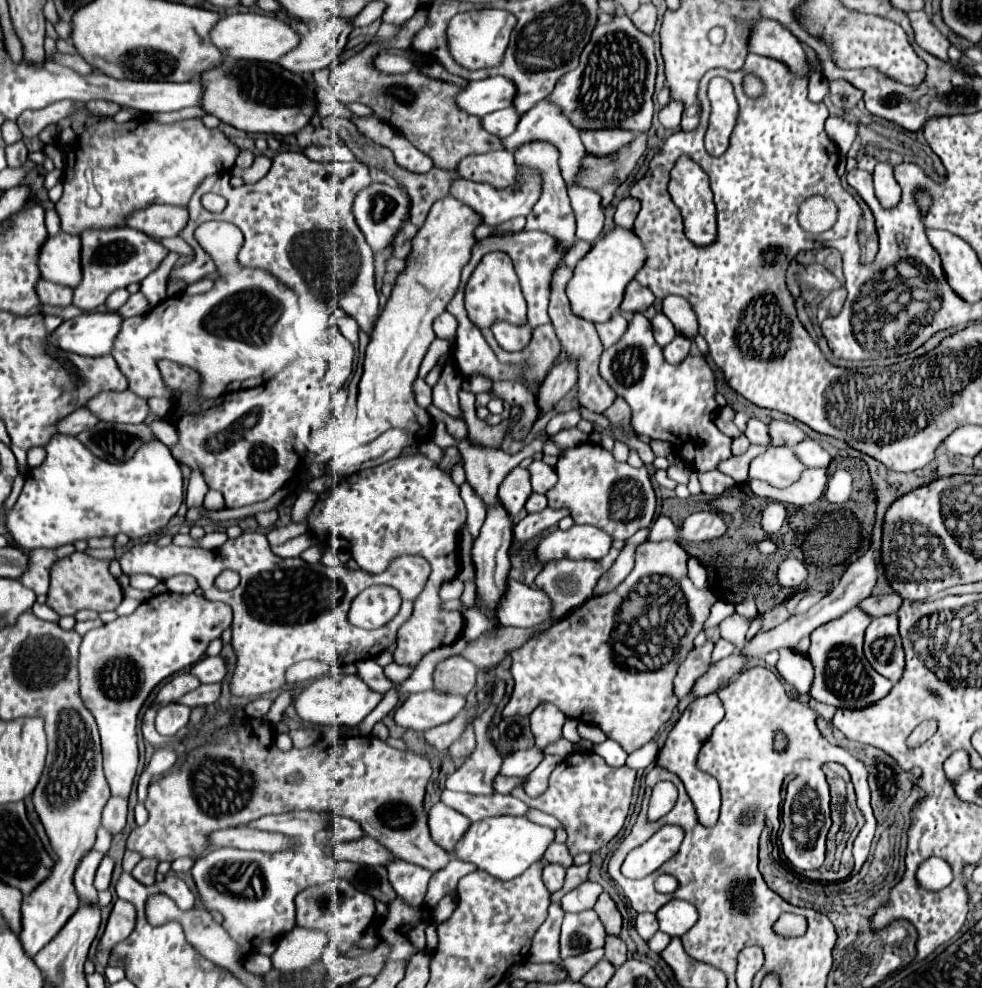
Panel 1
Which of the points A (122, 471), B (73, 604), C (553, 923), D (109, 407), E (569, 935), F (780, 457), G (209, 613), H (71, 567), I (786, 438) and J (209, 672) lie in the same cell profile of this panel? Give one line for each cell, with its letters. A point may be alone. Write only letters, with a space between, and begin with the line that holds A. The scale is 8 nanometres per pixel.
A
B H
C
D
E
F
G
I
J

